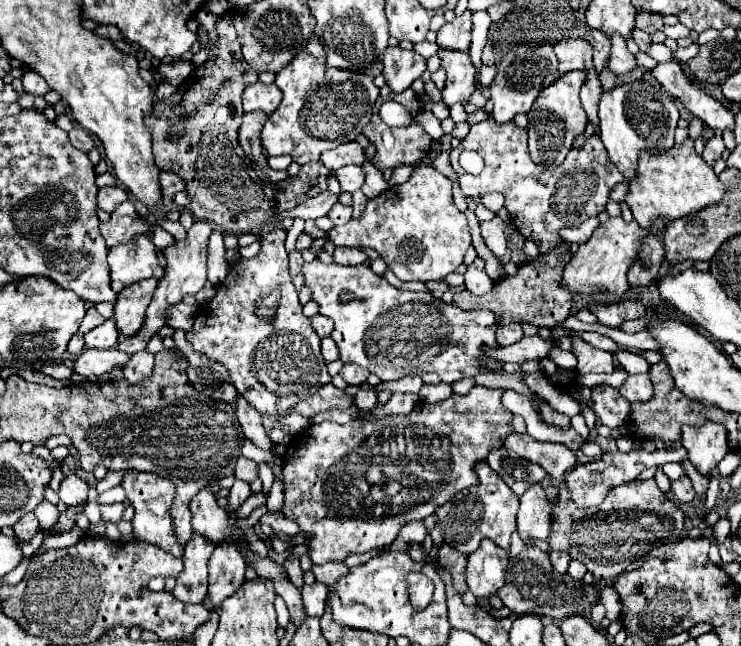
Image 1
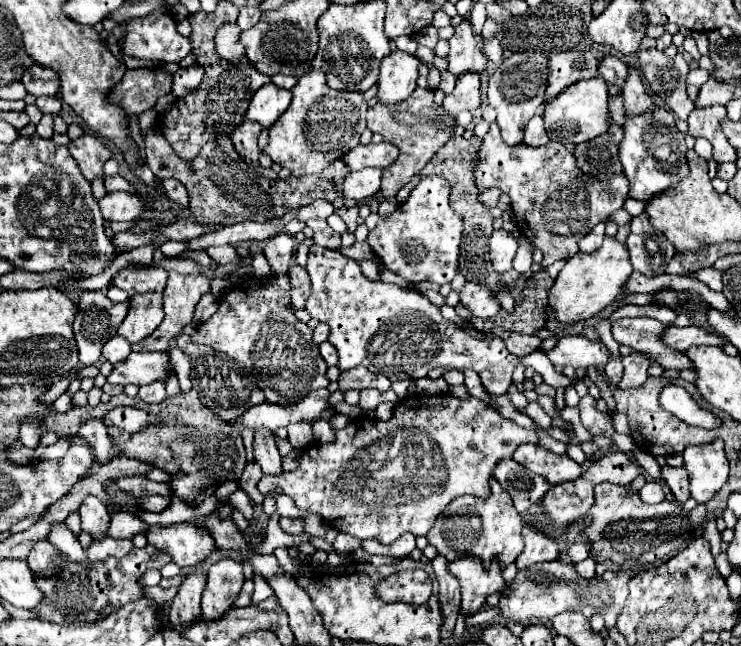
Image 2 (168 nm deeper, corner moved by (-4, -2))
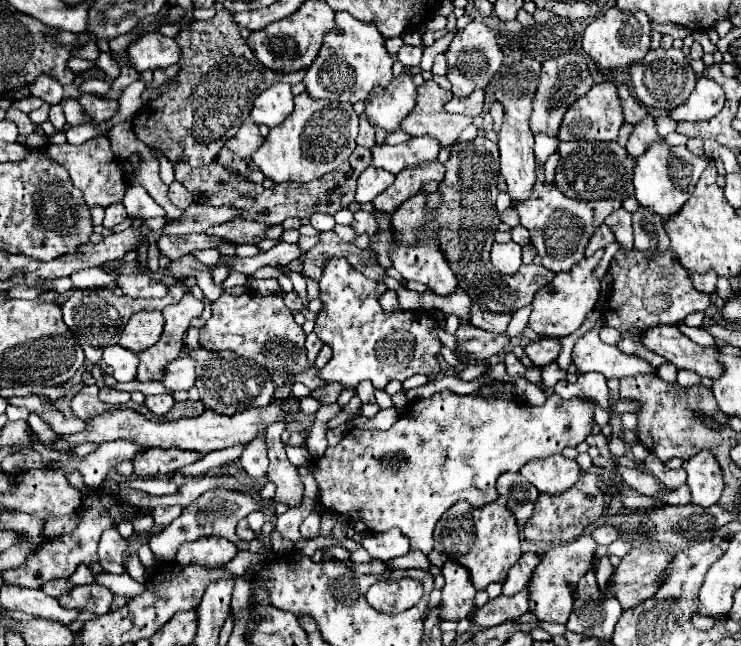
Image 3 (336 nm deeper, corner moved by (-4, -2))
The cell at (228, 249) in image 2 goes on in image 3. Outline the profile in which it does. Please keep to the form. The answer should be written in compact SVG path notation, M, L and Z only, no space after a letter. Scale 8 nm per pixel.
M200 249L200 251L192 251L192 255L196 257L196 261L200 261L206 267L212 267L218 263L220 253L216 249Z

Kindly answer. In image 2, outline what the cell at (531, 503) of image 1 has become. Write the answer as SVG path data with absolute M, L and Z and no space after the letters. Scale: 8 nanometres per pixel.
M524 523L522 537L524 537L524 551L516 559L518 569L530 567L532 563L538 563L538 561L554 561L560 553L558 541L542 533L540 529L536 529L532 523Z

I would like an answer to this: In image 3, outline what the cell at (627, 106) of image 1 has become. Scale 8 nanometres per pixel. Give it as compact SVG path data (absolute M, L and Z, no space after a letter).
M666 141L654 143L644 155L640 155L638 165L634 169L634 197L638 199L638 203L646 209L650 209L652 213L660 215L662 219L670 219L674 217L680 207L684 207L684 203L690 199L698 177L702 175L702 171L708 165L708 157L696 157L692 155L686 145L680 147L670 147L666 145Z

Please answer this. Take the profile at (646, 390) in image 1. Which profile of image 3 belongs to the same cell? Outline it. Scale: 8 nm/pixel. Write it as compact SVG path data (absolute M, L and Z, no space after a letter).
M620 249L616 251L610 269L612 277L612 295L608 301L608 309L604 311L602 319L608 327L614 327L620 331L622 339L618 341L618 347L624 353L640 355L648 363L664 365L668 363L664 357L656 355L654 351L648 351L640 341L638 335L642 335L646 329L658 327L658 325L674 325L684 321L686 315L694 311L704 311L710 305L710 295L696 291L690 281L690 273L680 267L680 261L676 259L676 253L672 249L668 251L652 251L652 257L648 259L642 251L636 249Z

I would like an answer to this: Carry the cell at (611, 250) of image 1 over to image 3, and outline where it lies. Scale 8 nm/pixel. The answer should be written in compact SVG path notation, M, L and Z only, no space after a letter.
M596 251L592 257L586 257L580 263L576 263L576 267L572 267L570 271L556 273L552 283L548 283L546 287L540 287L540 291L532 299L532 313L530 313L530 321L528 321L528 327L536 335L560 339L560 337L574 333L582 325L584 317L594 307L594 303L598 301L598 295L600 295L600 283L594 279L592 271L600 263L602 253L604 251Z

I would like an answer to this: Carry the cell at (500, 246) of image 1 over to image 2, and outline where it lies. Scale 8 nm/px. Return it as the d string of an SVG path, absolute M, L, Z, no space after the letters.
M504 229L494 231L490 235L490 259L492 259L494 271L498 271L498 273L510 271L516 249L518 249L518 245L508 231L504 231Z

